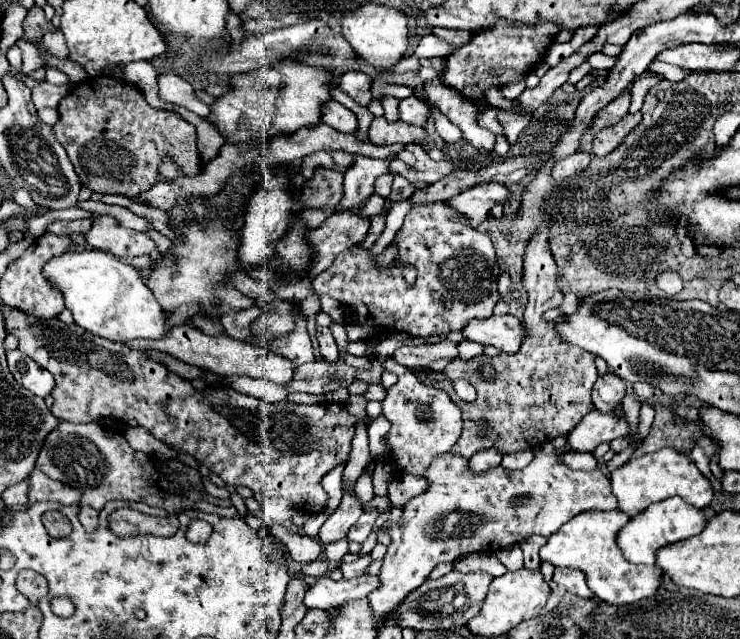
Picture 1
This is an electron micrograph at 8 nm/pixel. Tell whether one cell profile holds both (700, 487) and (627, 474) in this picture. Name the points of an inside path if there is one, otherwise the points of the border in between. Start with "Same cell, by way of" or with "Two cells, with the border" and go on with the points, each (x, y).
Same cell, by way of (689, 493), (671, 481)

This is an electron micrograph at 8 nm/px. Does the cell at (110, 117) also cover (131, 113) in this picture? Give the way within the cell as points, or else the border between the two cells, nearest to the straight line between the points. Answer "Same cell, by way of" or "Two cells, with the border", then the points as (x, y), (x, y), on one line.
Same cell, by way of (120, 111)

